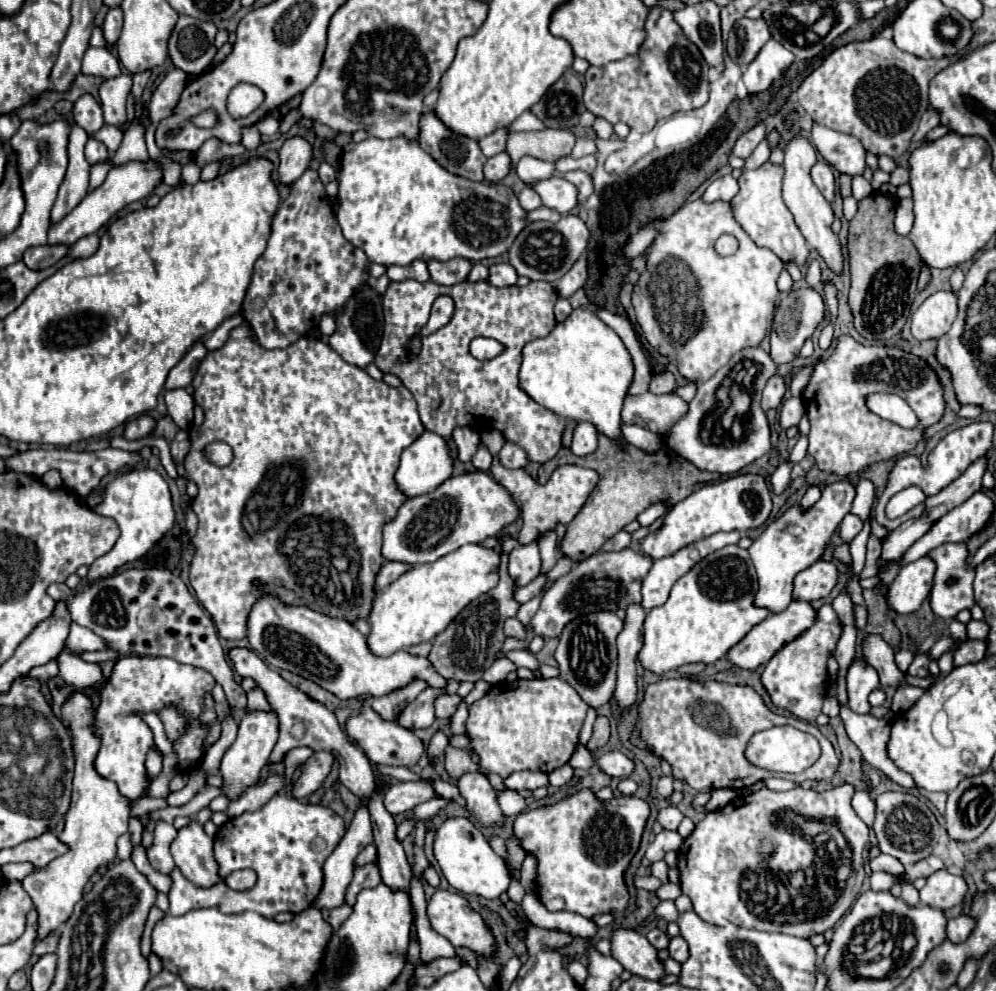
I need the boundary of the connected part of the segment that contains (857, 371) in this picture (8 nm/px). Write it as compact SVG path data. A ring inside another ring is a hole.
M840 335L834 353L812 363L810 381L802 391L802 401L812 425L808 453L816 459L820 471L834 475L858 473L870 463L910 453L922 439L924 429L942 419L946 407L940 379L926 361L898 347L862 345L850 335ZM872 393L894 393L902 397L914 409L918 425L914 429L904 429L874 415L866 407L866 397Z

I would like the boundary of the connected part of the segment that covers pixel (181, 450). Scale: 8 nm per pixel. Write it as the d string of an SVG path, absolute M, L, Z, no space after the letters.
M178 431L178 435L176 435L176 437L174 437L174 441L170 443L170 451L172 451L174 461L182 463L182 461L184 461L184 457L186 457L186 453L188 453L188 449L190 449L188 433L186 433L186 431Z

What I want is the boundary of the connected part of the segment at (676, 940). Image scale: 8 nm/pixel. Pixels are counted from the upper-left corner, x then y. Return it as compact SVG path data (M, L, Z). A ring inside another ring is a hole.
M680 935L670 939L668 951L670 951L670 957L672 957L674 961L678 961L678 963L684 963L684 961L688 959L688 943L686 943Z

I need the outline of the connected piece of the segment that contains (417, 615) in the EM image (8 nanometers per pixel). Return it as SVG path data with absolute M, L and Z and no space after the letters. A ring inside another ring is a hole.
M464 545L448 553L448 557L408 569L374 599L368 615L368 649L378 657L388 657L400 649L432 641L470 601L498 585L498 565L498 551L480 545Z

